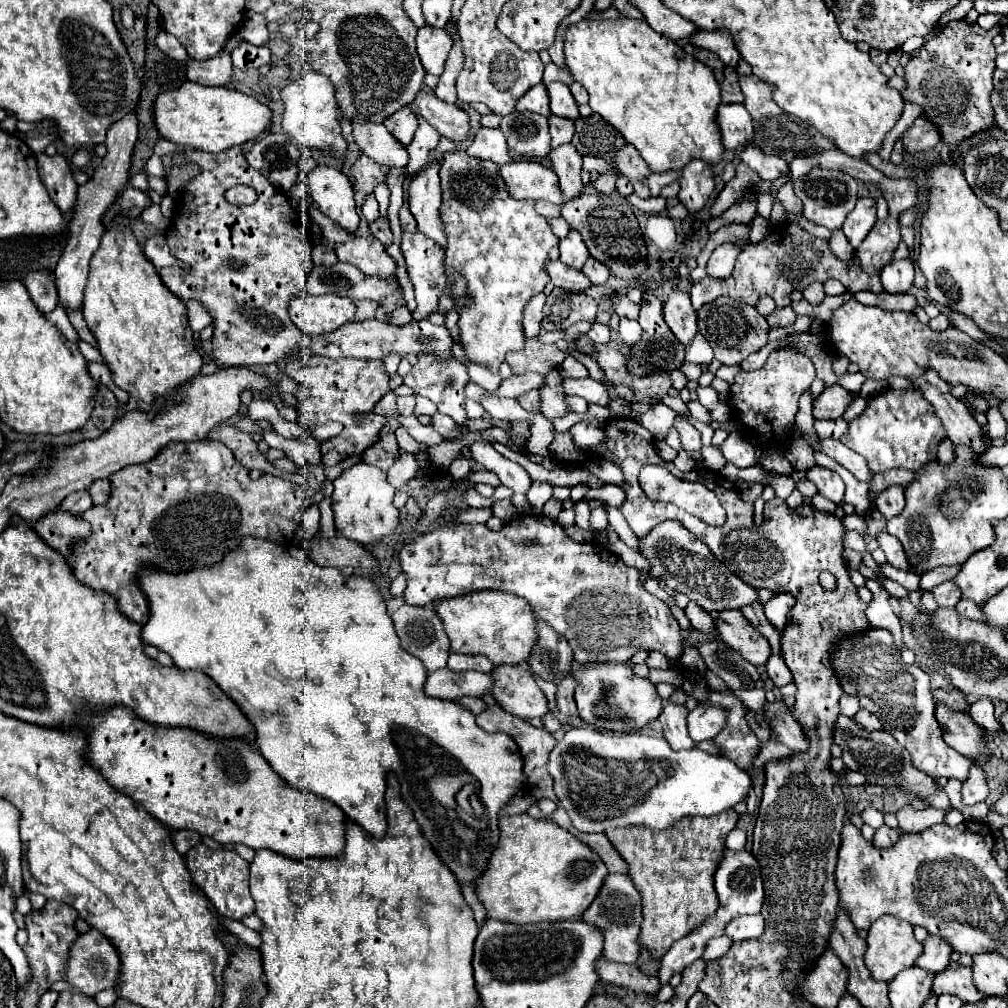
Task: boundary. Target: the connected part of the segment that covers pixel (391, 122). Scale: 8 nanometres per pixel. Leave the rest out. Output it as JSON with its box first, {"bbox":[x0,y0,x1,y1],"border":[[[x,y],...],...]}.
{"bbox":[385,106,419,146],"border":[[[403,106],[399,112],[395,112],[393,116],[385,120],[385,126],[403,146],[409,146],[419,124],[417,124],[417,116],[413,114],[413,110],[409,106]]]}

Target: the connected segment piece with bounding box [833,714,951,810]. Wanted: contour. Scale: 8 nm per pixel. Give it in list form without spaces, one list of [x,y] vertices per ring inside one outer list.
[[[839,716],[833,728],[833,742],[841,746],[843,750],[843,762],[849,770],[857,770],[863,772],[867,776],[869,784],[881,784],[885,788],[905,788],[911,790],[915,796],[923,796],[929,800],[929,804],[937,810],[947,810],[949,798],[945,794],[945,790],[939,790],[933,782],[931,776],[915,770],[915,766],[909,762],[909,752],[905,748],[901,748],[891,734],[887,732],[867,732],[863,726],[859,726],[853,718],[847,716]]]

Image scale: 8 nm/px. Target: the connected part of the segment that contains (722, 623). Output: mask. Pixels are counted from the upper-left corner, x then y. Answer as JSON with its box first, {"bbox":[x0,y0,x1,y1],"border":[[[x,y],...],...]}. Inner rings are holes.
{"bbox":[715,610,771,666],"border":[[[723,610],[715,618],[719,638],[735,652],[739,652],[753,666],[761,666],[769,660],[771,648],[765,636],[755,632],[755,626],[743,616],[741,610]]]}

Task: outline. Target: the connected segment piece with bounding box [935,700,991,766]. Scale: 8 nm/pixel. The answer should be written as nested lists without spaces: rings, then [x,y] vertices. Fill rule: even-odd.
[[[935,700],[935,706],[935,718],[943,728],[943,740],[963,756],[971,758],[975,764],[983,766],[991,756],[983,742],[983,730],[969,714],[955,712],[941,700]]]

